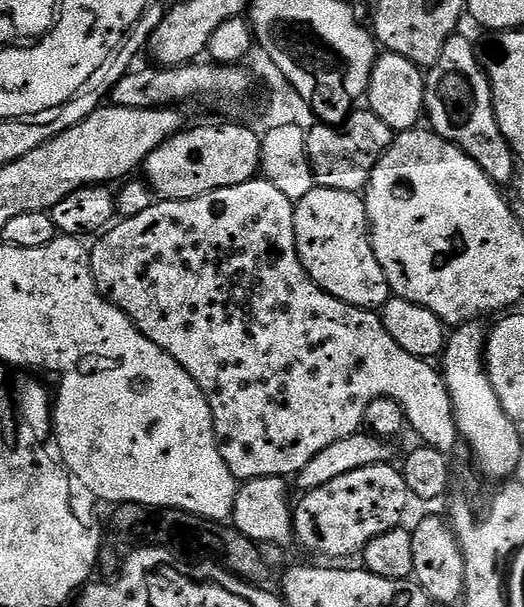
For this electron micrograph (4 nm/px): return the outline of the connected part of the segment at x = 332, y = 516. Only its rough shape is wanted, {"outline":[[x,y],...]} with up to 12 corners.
{"outline":[[400,467],[351,470],[304,493],[293,535],[321,556],[364,553],[402,527]]}

